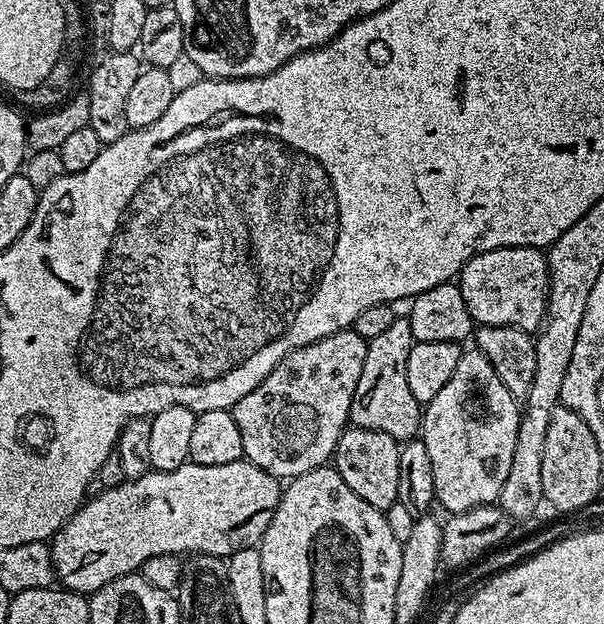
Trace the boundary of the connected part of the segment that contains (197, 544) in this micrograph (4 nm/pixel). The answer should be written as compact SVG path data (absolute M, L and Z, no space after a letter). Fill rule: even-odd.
M245 458L230 461L230 465L198 465L189 461L178 469L150 470L137 479L125 479L116 488L89 498L52 536L50 548L56 578L69 591L91 593L118 577L139 572L150 557L180 557L183 551L227 557L243 547L257 546L278 509L281 494L281 480Z

